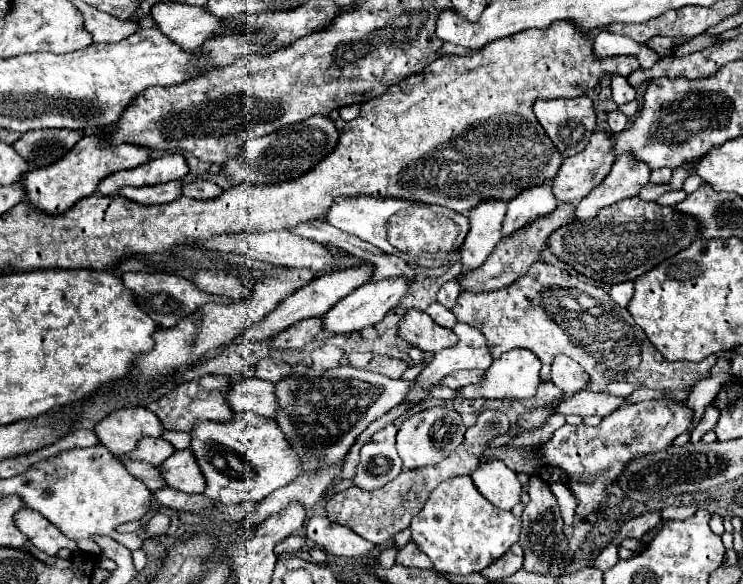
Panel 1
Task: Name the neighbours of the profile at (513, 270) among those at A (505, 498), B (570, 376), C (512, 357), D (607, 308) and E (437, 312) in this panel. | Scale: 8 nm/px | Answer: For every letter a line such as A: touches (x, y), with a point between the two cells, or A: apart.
A: apart
B: apart
C: apart
D: touches (502, 286)
E: apart

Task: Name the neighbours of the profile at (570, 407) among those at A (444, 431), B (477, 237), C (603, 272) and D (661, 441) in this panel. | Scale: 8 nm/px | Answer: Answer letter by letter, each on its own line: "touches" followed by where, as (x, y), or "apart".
A: apart
B: apart
C: apart
D: touches (613, 411)

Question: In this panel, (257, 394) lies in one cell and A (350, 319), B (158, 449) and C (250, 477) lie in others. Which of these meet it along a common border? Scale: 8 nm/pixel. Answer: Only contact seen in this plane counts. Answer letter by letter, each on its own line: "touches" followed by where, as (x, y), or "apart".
A: apart
B: apart
C: touches (254, 413)

